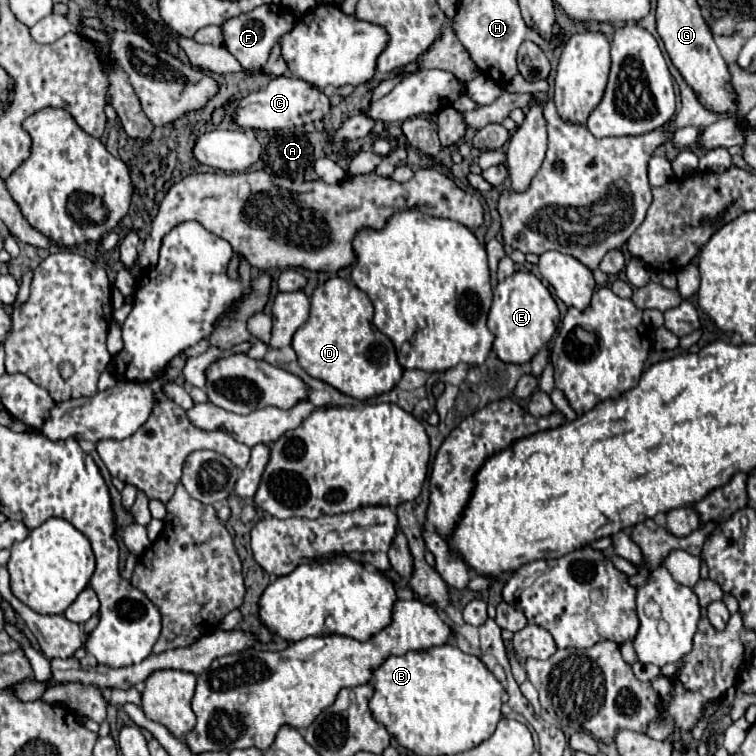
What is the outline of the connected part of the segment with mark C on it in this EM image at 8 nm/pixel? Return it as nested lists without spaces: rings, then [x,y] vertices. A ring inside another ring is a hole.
[[[281,74],[271,78],[265,88],[241,98],[233,118],[239,126],[245,126],[245,128],[279,130],[279,128],[291,128],[291,126],[303,126],[303,124],[315,122],[323,118],[329,112],[329,108],[331,108],[331,102],[323,90],[319,90],[317,86],[311,86],[309,82],[293,74]]]

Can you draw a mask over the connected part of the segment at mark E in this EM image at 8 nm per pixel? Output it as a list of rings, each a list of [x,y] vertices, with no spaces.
[[[515,272],[501,280],[493,290],[493,304],[489,310],[487,326],[495,334],[493,352],[511,364],[525,364],[551,340],[559,324],[559,310],[551,292],[531,272]]]

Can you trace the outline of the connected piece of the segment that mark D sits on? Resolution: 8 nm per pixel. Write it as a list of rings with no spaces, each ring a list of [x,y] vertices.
[[[329,278],[325,284],[317,286],[315,292],[311,294],[311,312],[309,312],[309,320],[305,326],[301,326],[291,342],[295,354],[297,354],[297,362],[299,366],[313,378],[323,380],[327,384],[331,384],[333,388],[337,388],[339,392],[359,398],[359,400],[367,400],[373,396],[379,396],[383,392],[389,392],[403,374],[403,368],[397,362],[397,354],[393,348],[393,342],[381,334],[375,324],[373,324],[373,304],[367,298],[365,292],[361,292],[355,284],[347,282],[345,278]]]

